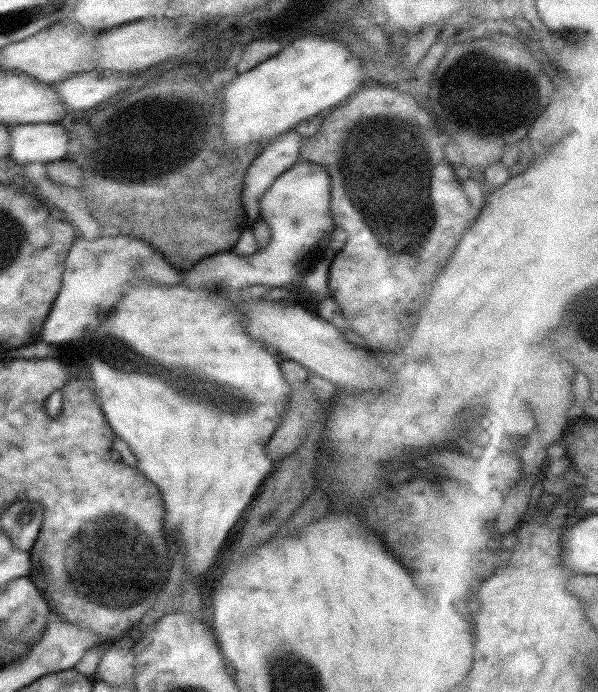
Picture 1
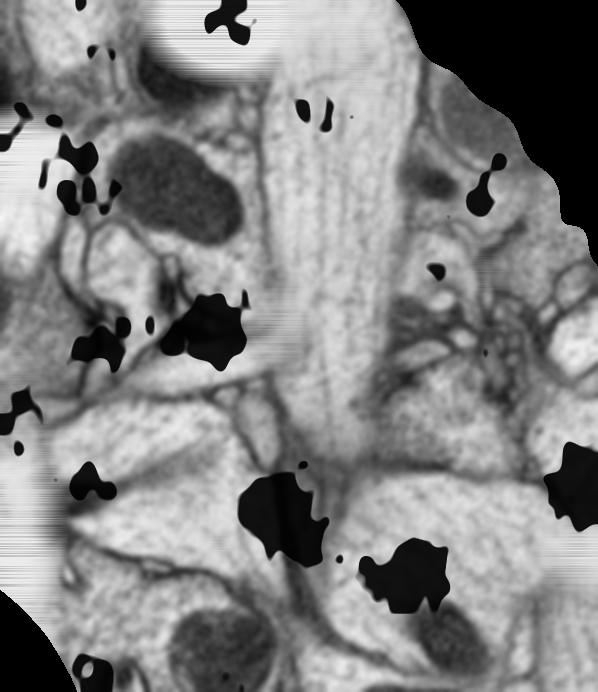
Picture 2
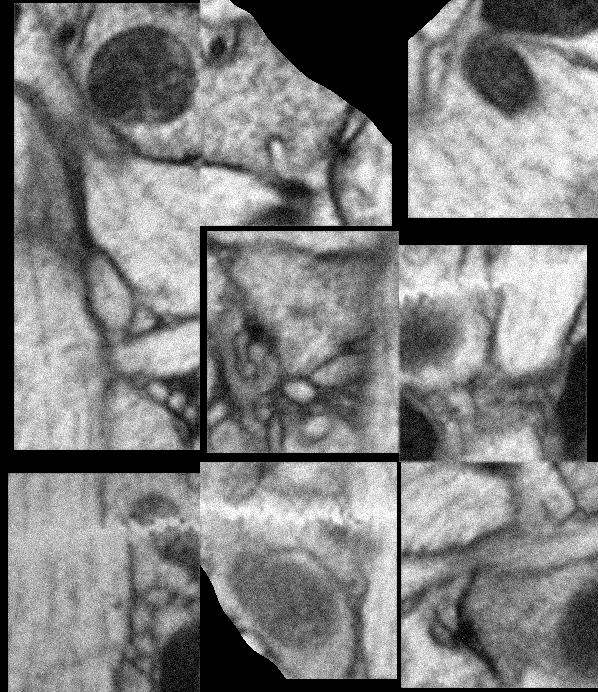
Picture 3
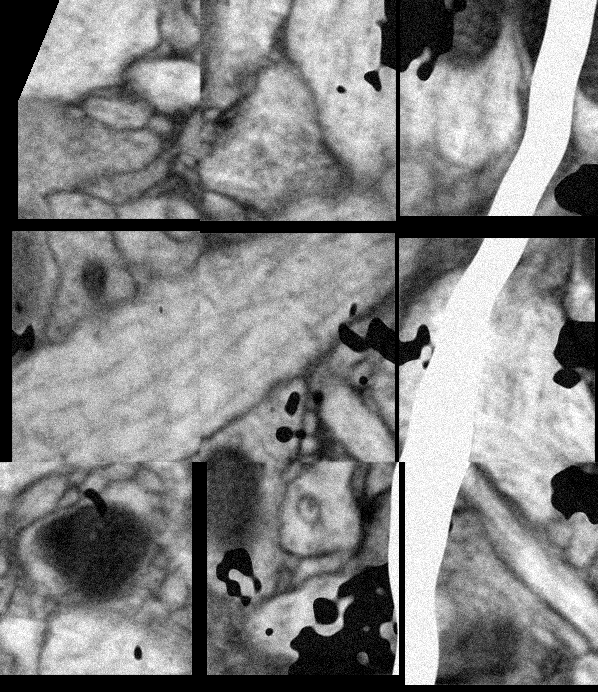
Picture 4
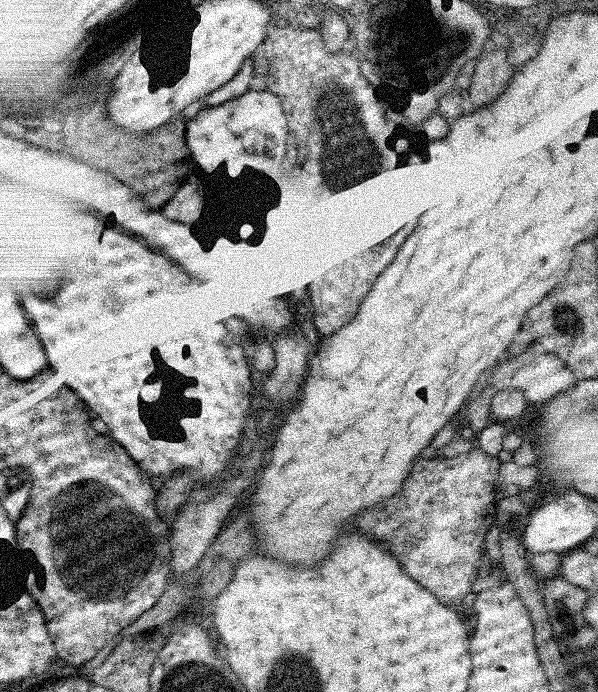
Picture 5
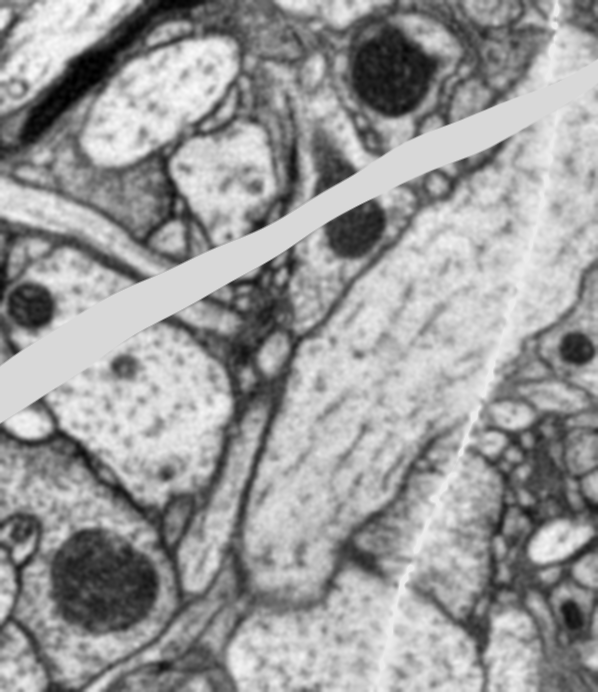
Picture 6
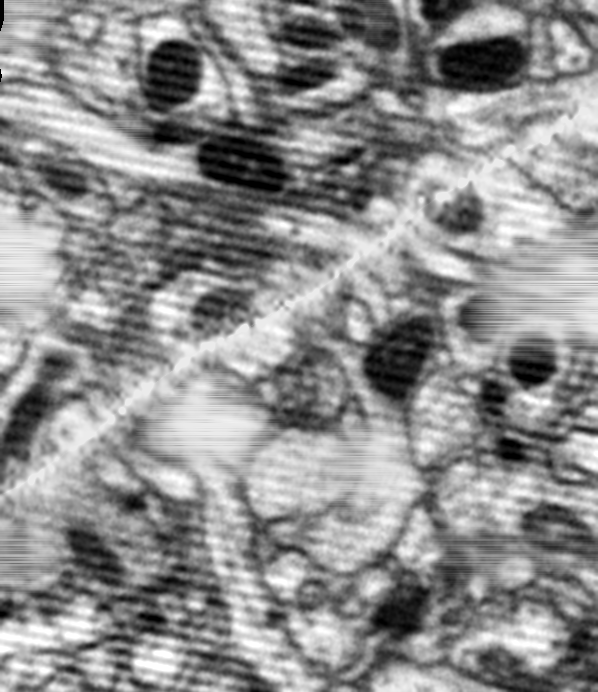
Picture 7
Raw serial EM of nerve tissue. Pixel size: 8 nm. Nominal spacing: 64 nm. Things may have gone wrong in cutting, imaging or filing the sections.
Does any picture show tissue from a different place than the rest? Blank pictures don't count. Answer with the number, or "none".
7

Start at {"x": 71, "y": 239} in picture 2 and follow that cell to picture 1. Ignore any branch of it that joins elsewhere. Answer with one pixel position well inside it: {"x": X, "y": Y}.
{"x": 279, "y": 155}

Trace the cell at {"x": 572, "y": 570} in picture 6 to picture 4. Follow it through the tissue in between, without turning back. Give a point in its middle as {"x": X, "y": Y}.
{"x": 177, "y": 26}

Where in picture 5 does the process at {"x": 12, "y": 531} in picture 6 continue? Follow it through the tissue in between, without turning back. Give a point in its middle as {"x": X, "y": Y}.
{"x": 11, "y": 487}

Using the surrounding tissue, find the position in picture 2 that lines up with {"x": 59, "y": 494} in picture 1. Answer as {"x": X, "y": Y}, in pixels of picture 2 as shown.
{"x": 134, "y": 642}

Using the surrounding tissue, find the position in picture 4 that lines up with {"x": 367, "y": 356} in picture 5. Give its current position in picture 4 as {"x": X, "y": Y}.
{"x": 276, "y": 346}

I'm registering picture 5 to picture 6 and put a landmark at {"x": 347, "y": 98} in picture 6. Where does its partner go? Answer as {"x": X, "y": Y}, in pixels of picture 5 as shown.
{"x": 365, "y": 74}

